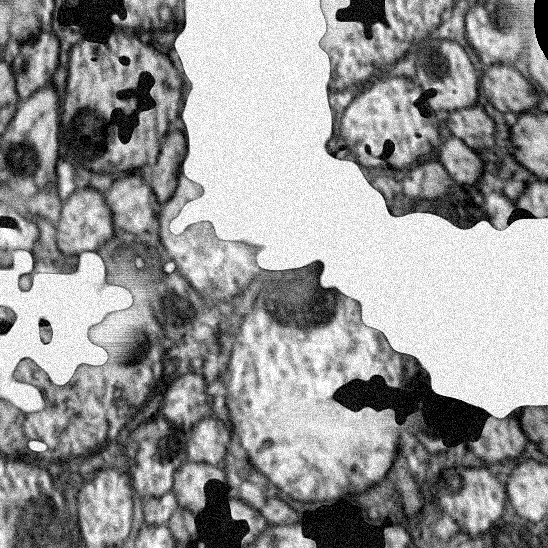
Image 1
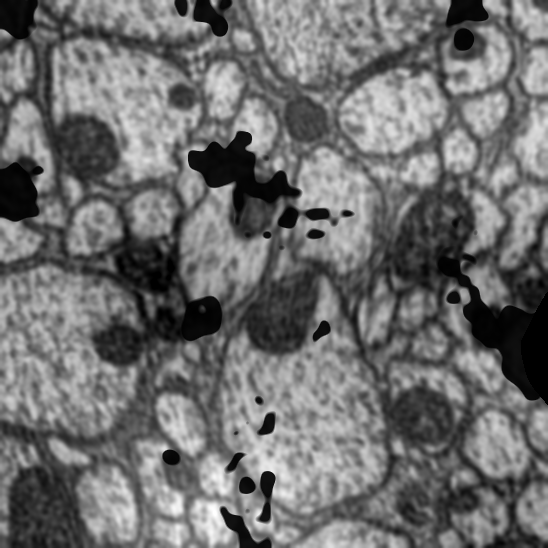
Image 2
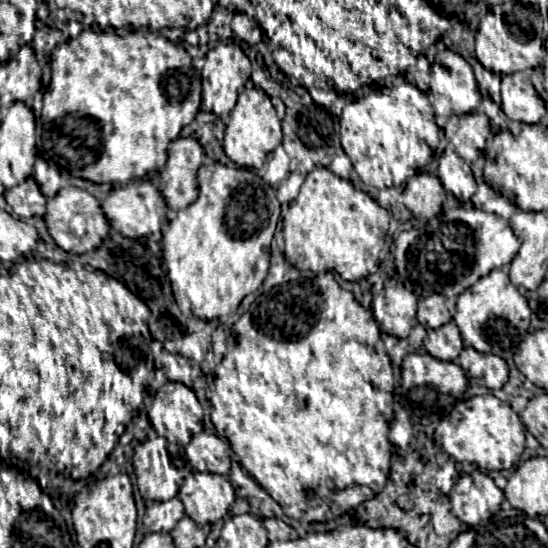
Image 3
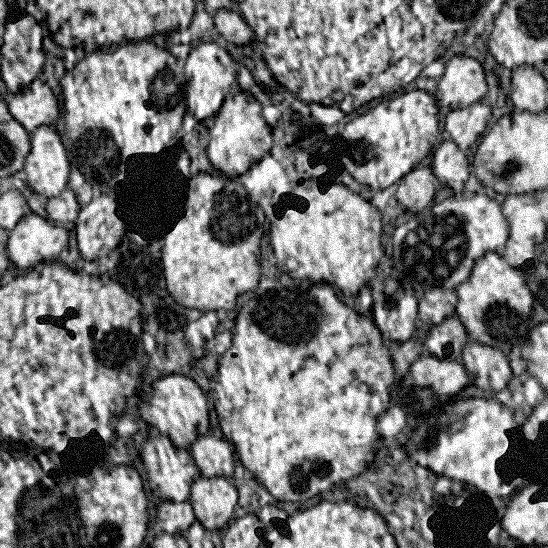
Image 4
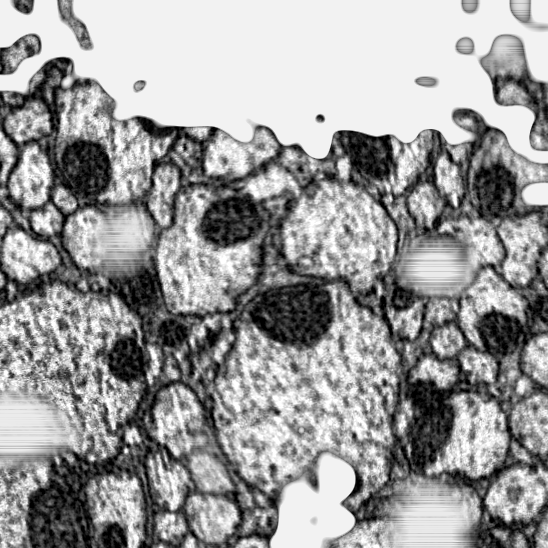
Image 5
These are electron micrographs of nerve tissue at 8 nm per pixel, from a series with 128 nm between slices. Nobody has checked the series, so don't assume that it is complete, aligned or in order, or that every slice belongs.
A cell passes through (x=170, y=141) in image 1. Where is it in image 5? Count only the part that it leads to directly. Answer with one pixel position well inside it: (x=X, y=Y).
(x=165, y=184)

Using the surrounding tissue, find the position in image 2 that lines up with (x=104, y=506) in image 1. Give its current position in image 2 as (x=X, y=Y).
(x=103, y=496)

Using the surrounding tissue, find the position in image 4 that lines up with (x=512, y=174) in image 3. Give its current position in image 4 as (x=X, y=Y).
(x=506, y=155)

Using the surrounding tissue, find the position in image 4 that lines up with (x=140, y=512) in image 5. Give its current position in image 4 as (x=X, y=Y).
(x=142, y=509)

